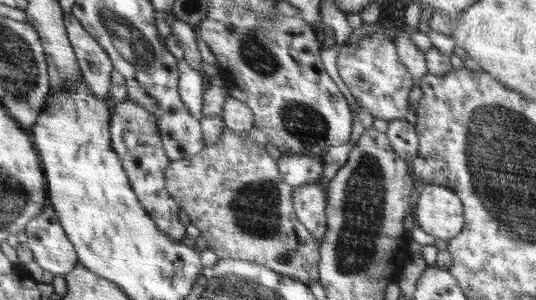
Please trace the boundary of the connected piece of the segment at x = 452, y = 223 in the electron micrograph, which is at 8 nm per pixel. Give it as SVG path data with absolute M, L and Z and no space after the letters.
M425 184L414 214L416 226L434 238L449 241L464 227L463 204L448 187Z

